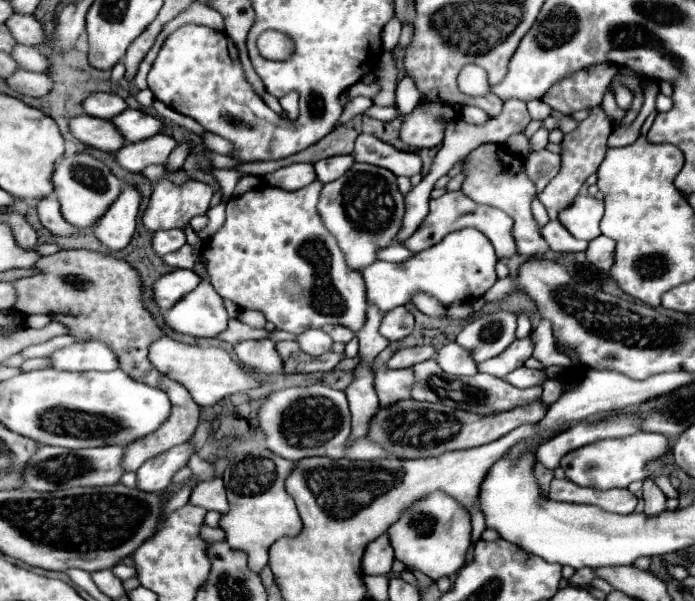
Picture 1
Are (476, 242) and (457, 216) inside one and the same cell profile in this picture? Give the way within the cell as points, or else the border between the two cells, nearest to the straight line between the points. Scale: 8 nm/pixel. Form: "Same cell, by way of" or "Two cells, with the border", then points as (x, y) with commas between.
Two cells, with the border (417, 253), (437, 244), (450, 232), (470, 227), (476, 228), (476, 230), (482, 232), (490, 240), (494, 247), (495, 255), (500, 260)

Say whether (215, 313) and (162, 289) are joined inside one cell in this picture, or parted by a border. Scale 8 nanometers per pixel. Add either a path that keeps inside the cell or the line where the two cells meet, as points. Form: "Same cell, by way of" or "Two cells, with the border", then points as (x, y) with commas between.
Two cells, with the border (163, 311), (175, 307), (180, 300), (184, 299), (184, 296), (195, 291), (203, 283), (203, 277), (199, 273), (194, 272), (194, 269)

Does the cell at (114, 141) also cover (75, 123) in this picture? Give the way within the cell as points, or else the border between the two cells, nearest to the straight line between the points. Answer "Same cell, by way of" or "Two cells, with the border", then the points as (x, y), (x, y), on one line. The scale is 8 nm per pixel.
Same cell, by way of (94, 140)

